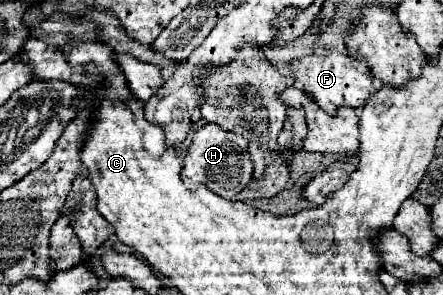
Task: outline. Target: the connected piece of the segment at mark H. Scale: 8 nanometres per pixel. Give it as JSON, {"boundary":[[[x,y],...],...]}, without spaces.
{"boundary":[[[207,123],[193,133],[181,171],[181,179],[189,189],[195,189],[199,183],[203,183],[219,197],[235,199],[235,195],[239,195],[239,191],[243,191],[243,187],[251,181],[251,175],[253,175],[253,163],[249,159],[245,137],[221,129],[215,123]]]}

